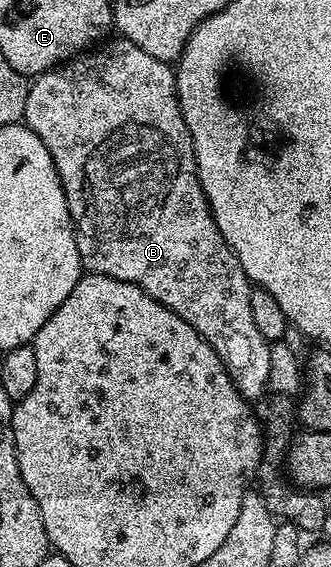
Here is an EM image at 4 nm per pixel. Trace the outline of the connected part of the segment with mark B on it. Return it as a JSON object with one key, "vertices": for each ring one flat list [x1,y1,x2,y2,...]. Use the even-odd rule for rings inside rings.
{"vertices":[[120,36,114,37,114,39,114,42,106,41,104,45,97,48,102,48,102,50,94,49,89,52,94,52,94,54,86,53,84,56,74,56,64,64,55,66,51,70,44,70,43,73,36,75,27,92,27,104,25,105,24,125,30,126,35,134,47,144,47,150,51,152,51,158,59,172,61,187,67,196,69,219,73,221,73,229,77,231,77,247,81,253,81,265,88,273,111,276,115,280,123,280,143,288,152,298,159,300,159,304,163,304,168,310,175,312,183,320,187,320,187,324,191,324,191,328,195,328,195,332,199,332,199,336,203,336,203,340,207,340,207,344,211,344,215,356,219,356,219,360,231,376,238,392,246,400,261,397,264,399,269,390,270,343,266,342,265,337,259,333,255,319,251,316,249,277,243,272,229,242,223,240,213,219,207,196,199,184,191,132,183,120,183,112,177,99,177,75,174,67,170,63,155,60,155,56,147,56,147,52,143,52,143,48,131,44,131,40]]}

